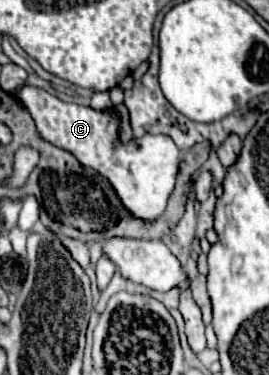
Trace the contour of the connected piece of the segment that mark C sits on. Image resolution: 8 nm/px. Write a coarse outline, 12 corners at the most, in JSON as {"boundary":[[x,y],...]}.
{"boundary":[[25,86],[47,142],[117,190],[137,218],[165,212],[181,152],[169,136],[121,144],[113,112]]}

